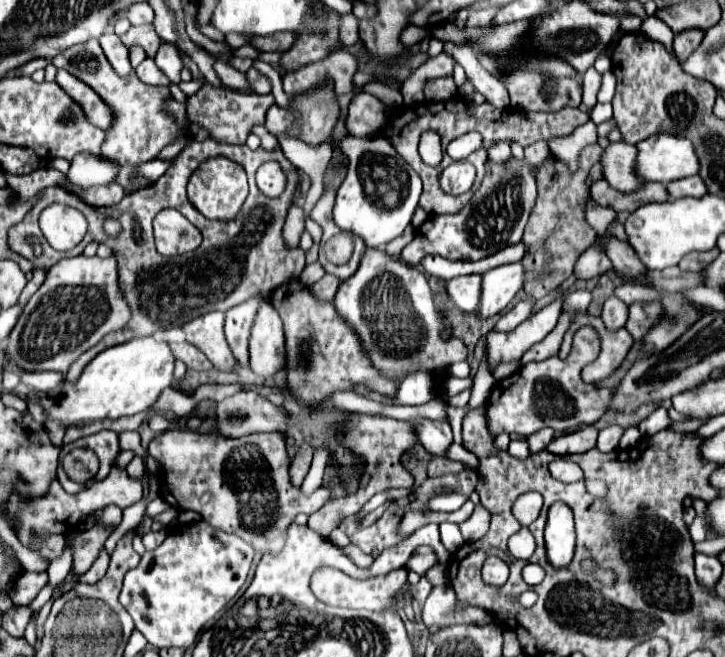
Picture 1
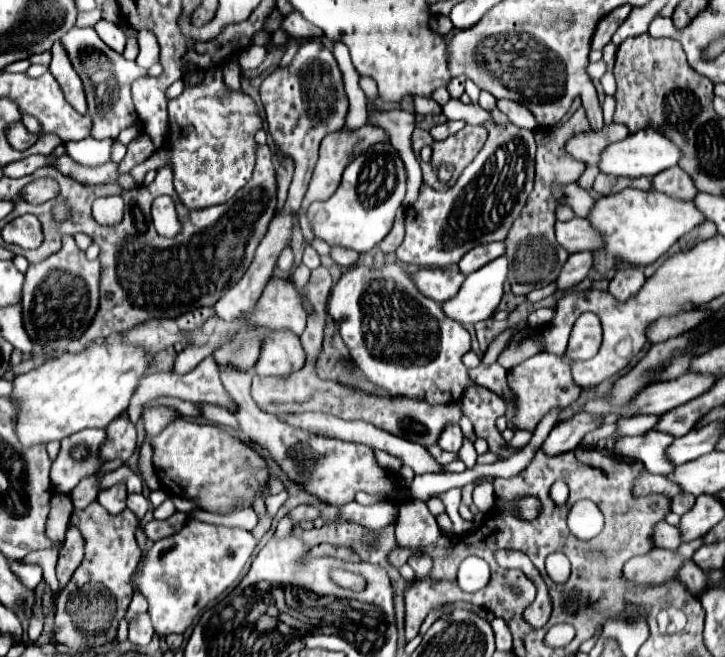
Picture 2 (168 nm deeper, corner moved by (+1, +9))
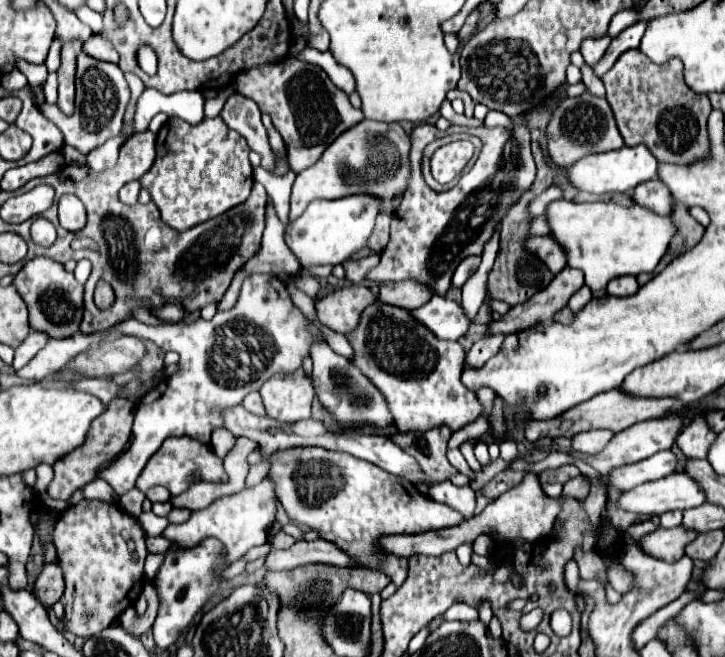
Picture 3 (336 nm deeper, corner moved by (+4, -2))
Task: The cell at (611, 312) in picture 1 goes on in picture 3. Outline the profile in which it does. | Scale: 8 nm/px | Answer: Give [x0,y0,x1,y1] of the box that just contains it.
[607,275,639,297]

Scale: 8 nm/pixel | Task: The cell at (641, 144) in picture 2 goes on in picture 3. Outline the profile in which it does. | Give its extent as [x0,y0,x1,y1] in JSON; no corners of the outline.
[567,145,657,195]

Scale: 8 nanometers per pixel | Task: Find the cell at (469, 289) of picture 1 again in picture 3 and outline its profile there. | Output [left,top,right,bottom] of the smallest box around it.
[377,281,431,309]

